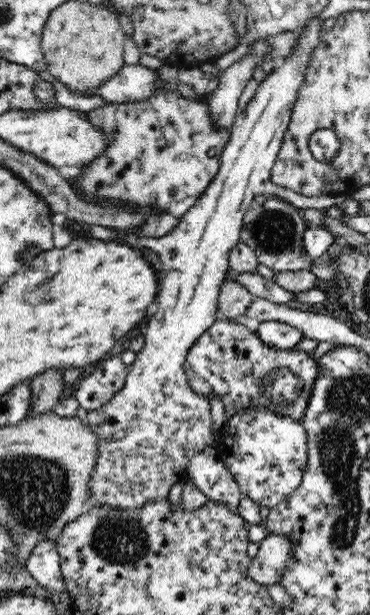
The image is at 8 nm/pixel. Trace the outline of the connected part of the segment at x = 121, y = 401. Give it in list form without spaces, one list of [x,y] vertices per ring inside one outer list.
[[[317,16],[310,18],[306,26],[302,26],[298,31],[296,52],[284,58],[282,66],[275,68],[259,83],[260,88],[253,95],[252,102],[249,102],[242,112],[237,114],[230,127],[230,140],[222,150],[218,174],[214,176],[210,186],[200,194],[195,204],[179,218],[180,222],[174,226],[174,230],[158,238],[142,237],[125,232],[125,230],[118,230],[122,232],[124,240],[130,246],[148,249],[156,255],[162,263],[162,281],[159,284],[153,313],[143,327],[145,345],[137,352],[135,361],[130,365],[124,387],[114,394],[108,404],[101,406],[96,412],[87,412],[85,425],[98,439],[96,464],[89,478],[89,491],[87,492],[88,499],[94,502],[93,506],[109,506],[115,510],[136,510],[152,500],[167,500],[172,486],[178,482],[184,482],[184,470],[192,456],[218,444],[212,432],[210,403],[208,399],[196,395],[190,389],[183,362],[196,339],[211,328],[220,316],[217,307],[219,291],[230,269],[229,251],[242,239],[247,208],[255,202],[254,197],[264,194],[268,197],[280,198],[302,211],[307,208],[325,210],[334,205],[340,205],[348,198],[346,195],[328,196],[327,194],[304,196],[270,181],[270,172],[288,128],[299,86],[304,78],[304,71],[309,67],[312,52],[316,50],[316,45],[319,45],[322,36],[323,21]]]

